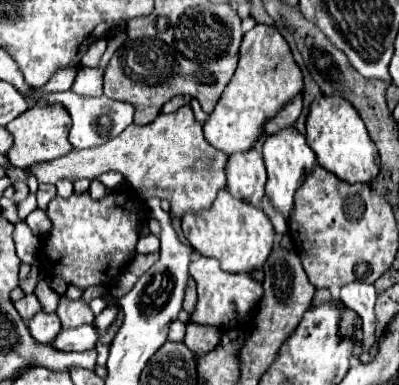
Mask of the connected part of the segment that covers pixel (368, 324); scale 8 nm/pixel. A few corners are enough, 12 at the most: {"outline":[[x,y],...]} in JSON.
{"outline":[[347,284],[341,300],[363,320],[361,360],[375,348],[375,288]]}

